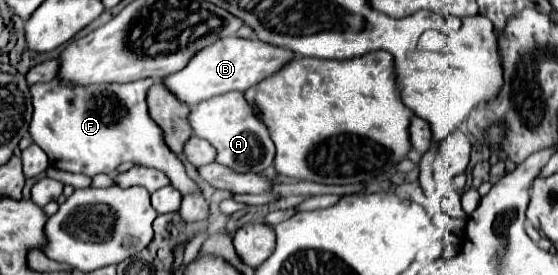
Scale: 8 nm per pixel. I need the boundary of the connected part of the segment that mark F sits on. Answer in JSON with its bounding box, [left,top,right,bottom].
[30,79,196,195]

